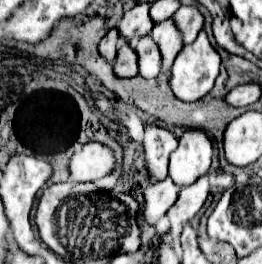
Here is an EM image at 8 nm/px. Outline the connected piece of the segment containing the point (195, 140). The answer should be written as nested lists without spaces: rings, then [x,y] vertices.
[[[188,129],[180,137],[178,149],[170,155],[168,175],[180,185],[186,187],[194,183],[200,175],[208,173],[214,157],[214,145],[206,131]]]

